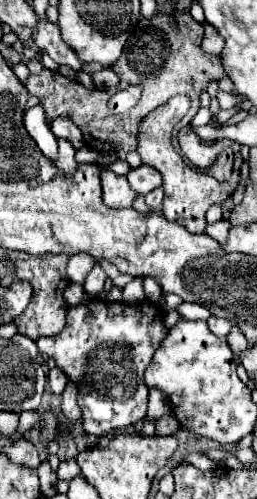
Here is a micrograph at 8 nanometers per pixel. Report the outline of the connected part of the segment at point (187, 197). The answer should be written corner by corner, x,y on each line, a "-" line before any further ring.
172,96
164,106
158,106
148,116
144,116
144,120
140,124
140,132
138,132
138,150
136,152
140,154
142,164
148,164
162,174
162,180
164,180
162,182
162,190
164,190
162,214
168,220
182,224
188,232
200,234
206,228
206,220
204,220
206,210
212,204
222,204
236,190
238,172
234,172
228,182
218,182
216,178
202,174
198,170
192,170
186,162
182,162
182,156
172,148
170,132
172,132
172,126
178,120
182,120
182,116
188,112
188,108
190,108
188,96

